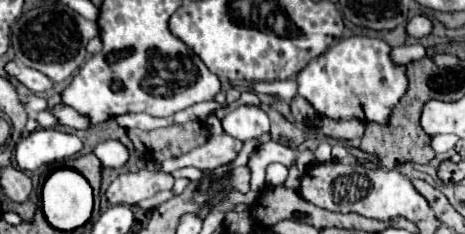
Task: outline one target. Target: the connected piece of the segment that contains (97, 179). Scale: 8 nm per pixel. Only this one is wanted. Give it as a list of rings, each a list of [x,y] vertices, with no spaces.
[[[93,153],[79,155],[73,159],[67,159],[65,167],[79,171],[91,183],[93,193],[95,193],[95,217],[99,217],[99,211],[101,211],[101,207],[99,207],[99,197],[101,197],[101,163],[99,163],[99,159]]]

